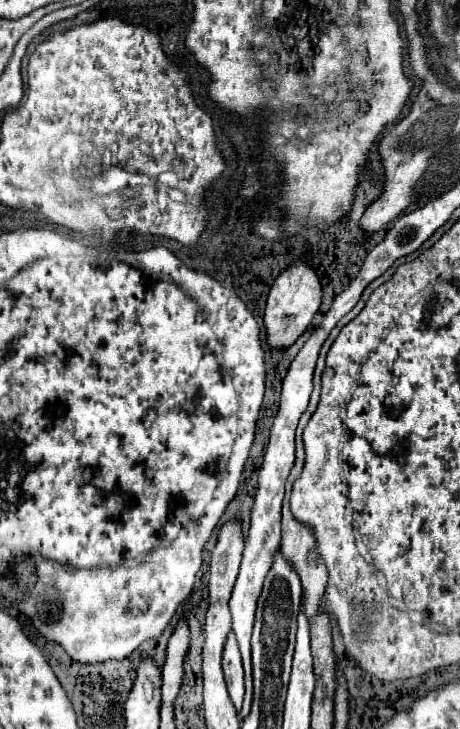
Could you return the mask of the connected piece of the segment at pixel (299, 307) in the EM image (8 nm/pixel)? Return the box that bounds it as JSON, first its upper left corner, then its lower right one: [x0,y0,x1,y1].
[265,246,321,350]

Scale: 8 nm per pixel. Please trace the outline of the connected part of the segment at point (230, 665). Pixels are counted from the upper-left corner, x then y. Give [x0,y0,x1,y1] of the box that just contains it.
[223,632,243,710]

